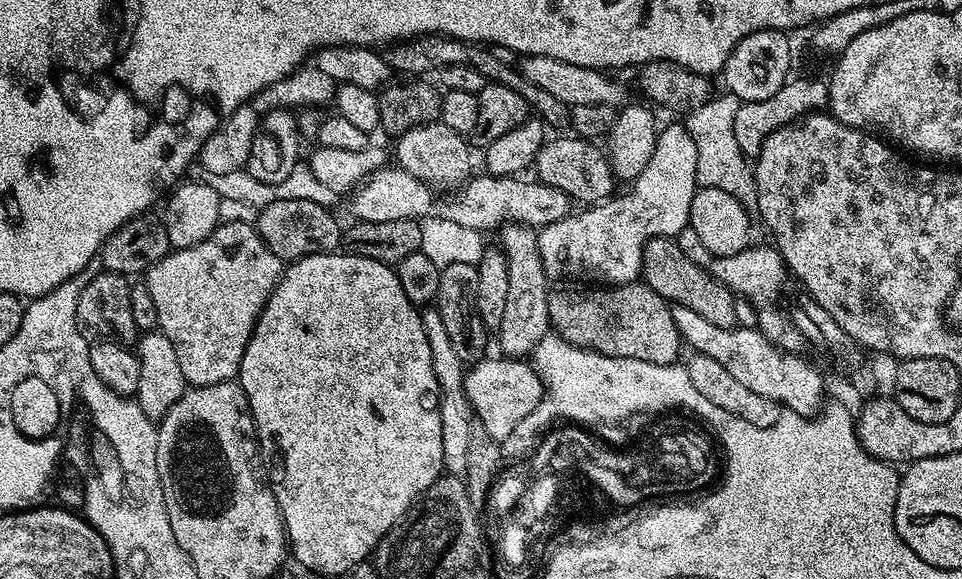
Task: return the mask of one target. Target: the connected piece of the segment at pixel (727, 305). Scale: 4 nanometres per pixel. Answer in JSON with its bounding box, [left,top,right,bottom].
[643,236,738,328]

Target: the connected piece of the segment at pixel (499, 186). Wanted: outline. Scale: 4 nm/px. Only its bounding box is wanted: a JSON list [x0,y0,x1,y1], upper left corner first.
[351,166,574,234]

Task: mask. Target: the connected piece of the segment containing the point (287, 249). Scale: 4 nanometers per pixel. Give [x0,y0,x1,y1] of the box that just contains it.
[254,201,342,262]

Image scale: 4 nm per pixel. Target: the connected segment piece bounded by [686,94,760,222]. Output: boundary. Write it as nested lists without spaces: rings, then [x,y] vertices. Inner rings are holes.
[[[731,94],[723,95],[713,95],[704,105],[686,116],[686,127],[690,138],[694,140],[694,150],[698,156],[696,182],[700,188],[726,190],[726,194],[730,194],[746,210],[749,221],[756,222],[760,220],[756,178],[749,161],[741,155],[734,130],[734,118],[742,101]]]

